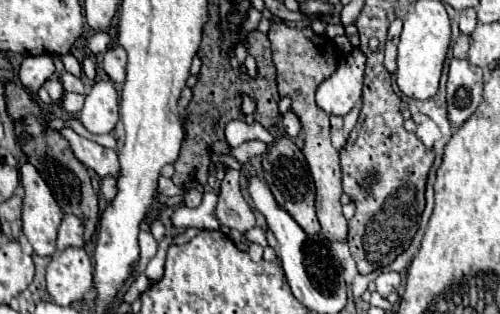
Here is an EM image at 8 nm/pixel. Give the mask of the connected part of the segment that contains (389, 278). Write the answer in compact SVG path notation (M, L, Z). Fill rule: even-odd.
M384 270L384 272L380 272L380 276L378 276L374 282L376 282L376 290L386 298L390 292L396 292L396 290L398 290L402 278L400 278L398 272Z

